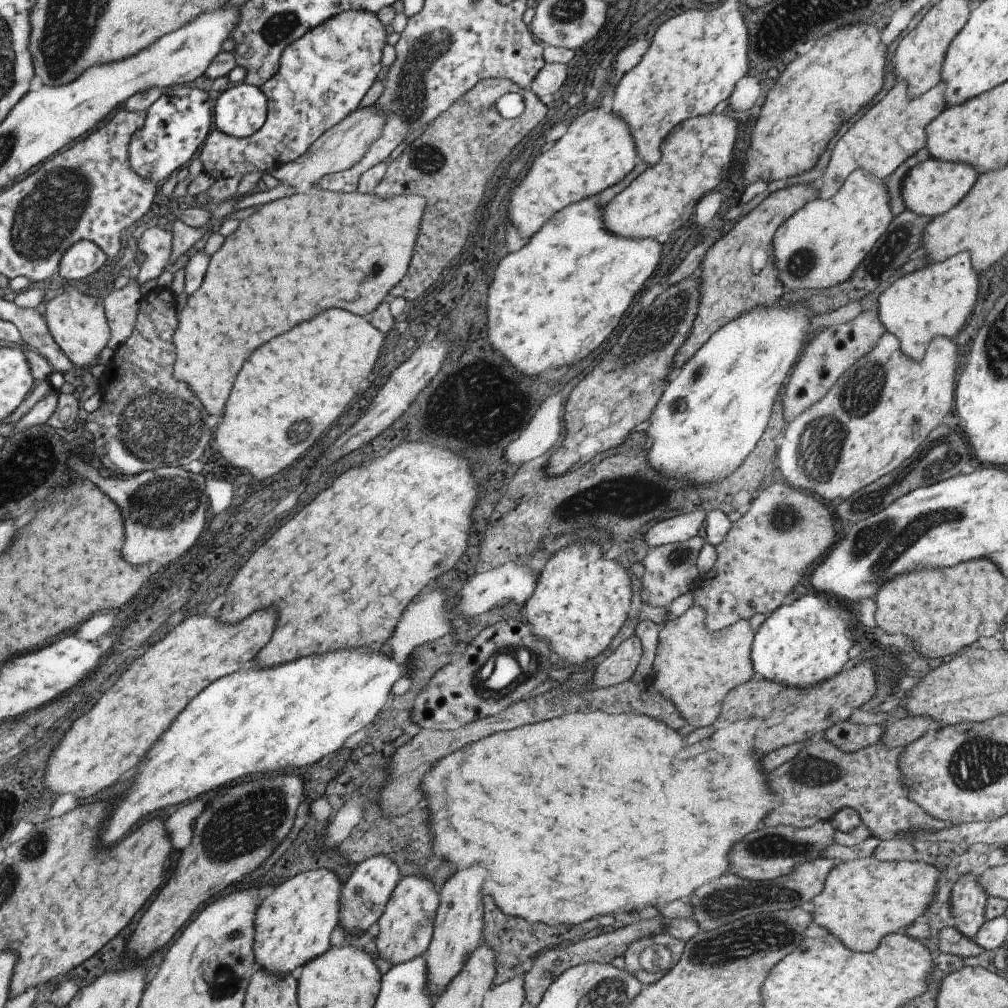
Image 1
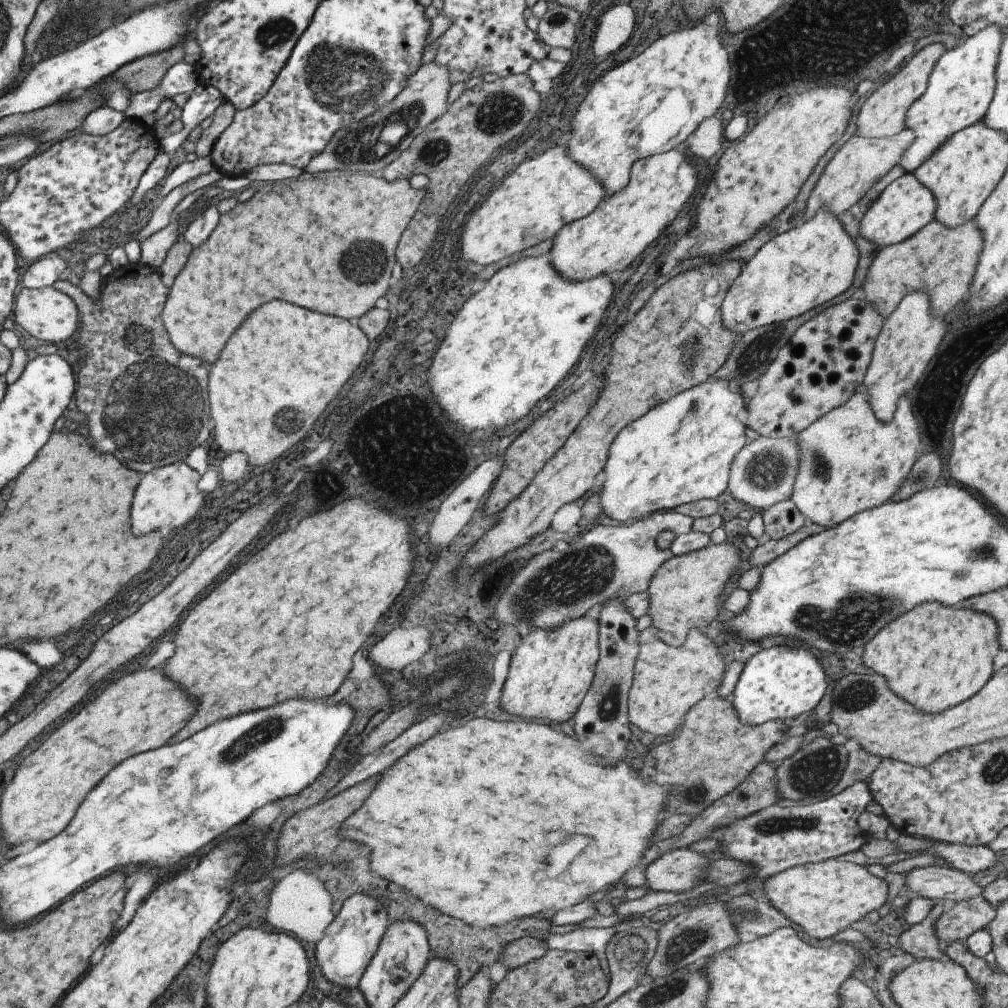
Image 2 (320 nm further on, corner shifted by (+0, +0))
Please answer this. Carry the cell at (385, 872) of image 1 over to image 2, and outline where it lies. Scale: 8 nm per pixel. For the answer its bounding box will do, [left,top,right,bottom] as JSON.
[315,894,387,992]

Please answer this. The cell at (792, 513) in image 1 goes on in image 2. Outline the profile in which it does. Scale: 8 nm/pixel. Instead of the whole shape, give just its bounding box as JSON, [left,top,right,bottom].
[646,542,739,647]

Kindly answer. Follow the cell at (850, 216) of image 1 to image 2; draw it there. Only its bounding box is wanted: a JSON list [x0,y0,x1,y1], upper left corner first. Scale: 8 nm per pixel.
[720,209,859,337]

